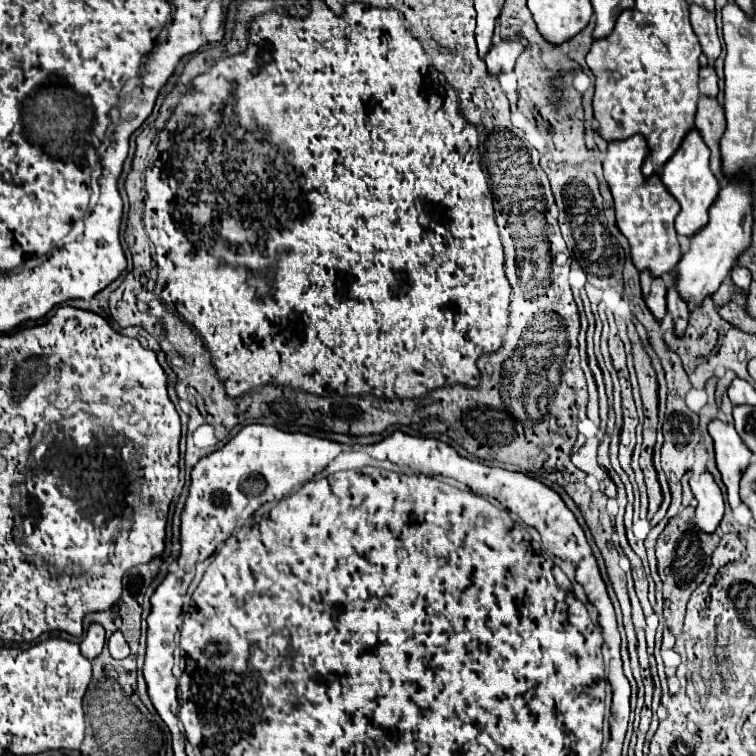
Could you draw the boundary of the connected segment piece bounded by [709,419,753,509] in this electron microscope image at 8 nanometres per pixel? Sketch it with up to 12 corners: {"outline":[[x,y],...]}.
{"outline":[[709,423],[731,509],[753,453],[731,423]]}

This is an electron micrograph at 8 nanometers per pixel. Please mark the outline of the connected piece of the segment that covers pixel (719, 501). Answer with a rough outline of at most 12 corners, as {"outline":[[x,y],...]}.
{"outline":[[709,471],[689,481],[695,525],[711,533],[723,517],[723,493]]}

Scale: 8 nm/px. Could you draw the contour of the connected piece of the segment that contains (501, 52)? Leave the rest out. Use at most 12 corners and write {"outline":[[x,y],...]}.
{"outline":[[501,41],[485,55],[489,75],[511,73],[527,41]]}

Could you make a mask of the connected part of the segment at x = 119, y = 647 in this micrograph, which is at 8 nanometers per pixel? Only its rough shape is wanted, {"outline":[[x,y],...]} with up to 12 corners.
{"outline":[[121,631],[109,637],[113,659],[125,659],[131,651]]}

